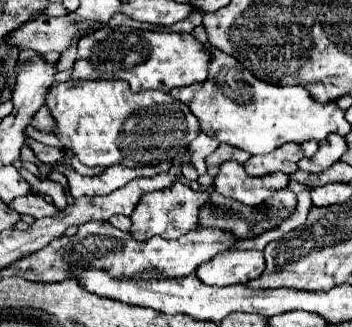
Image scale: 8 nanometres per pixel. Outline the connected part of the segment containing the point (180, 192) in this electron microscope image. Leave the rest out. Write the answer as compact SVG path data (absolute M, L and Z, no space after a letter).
M171 183L167 189L163 191L153 191L141 197L141 201L137 203L133 215L131 215L131 237L137 241L149 241L151 237L159 235L163 239L177 239L181 235L185 235L191 229L197 229L199 225L199 209L209 201L209 195L193 191L181 183Z

